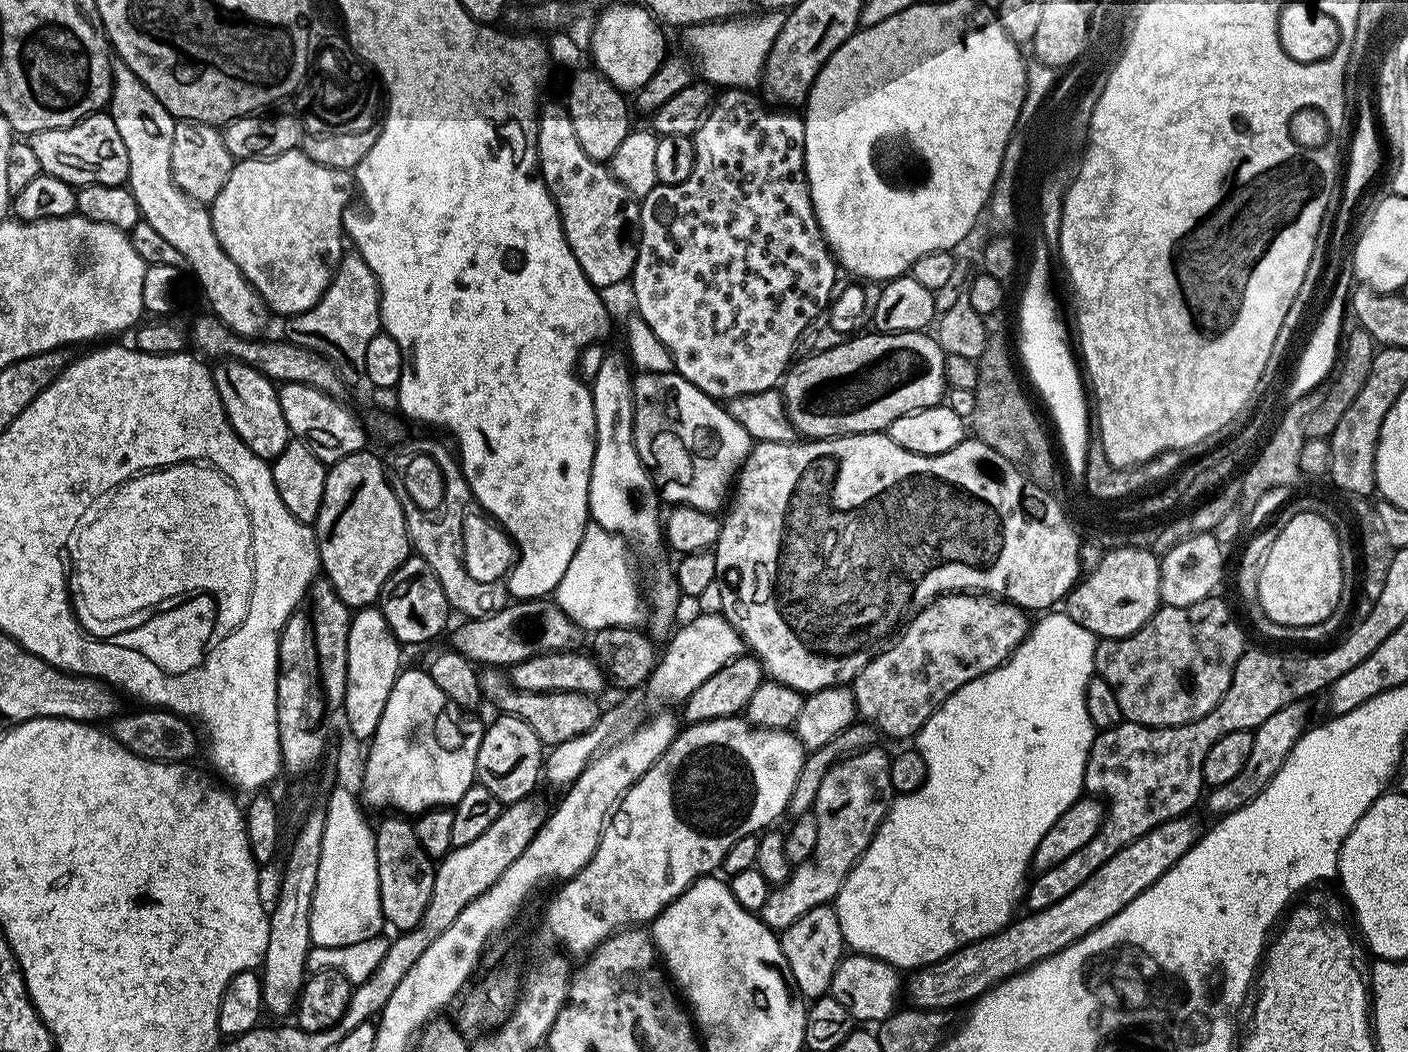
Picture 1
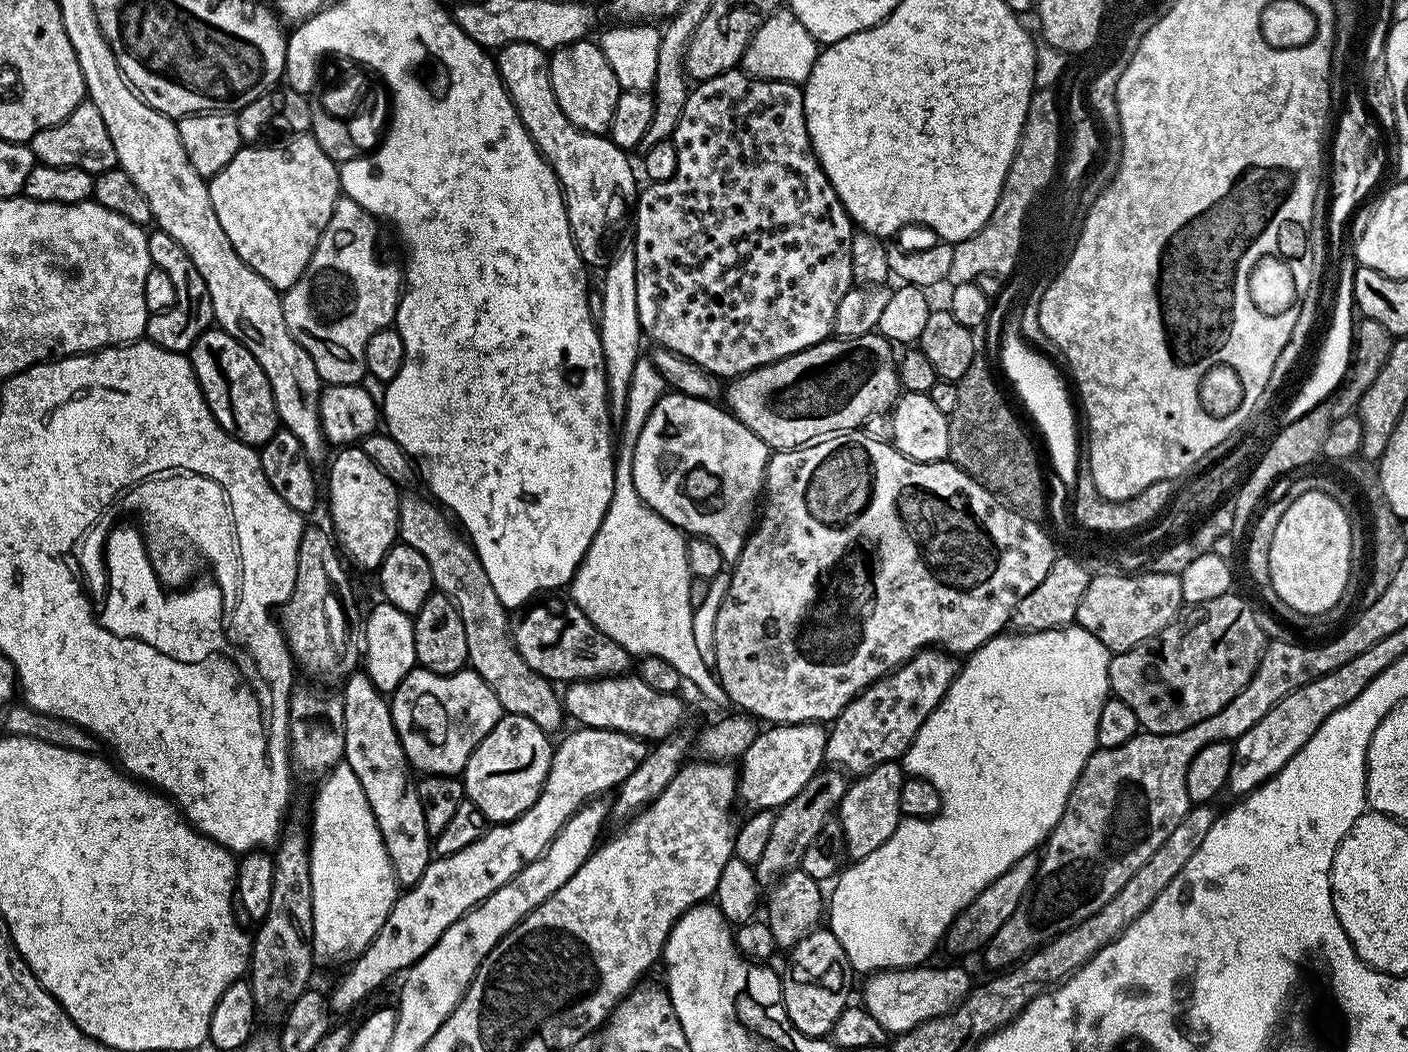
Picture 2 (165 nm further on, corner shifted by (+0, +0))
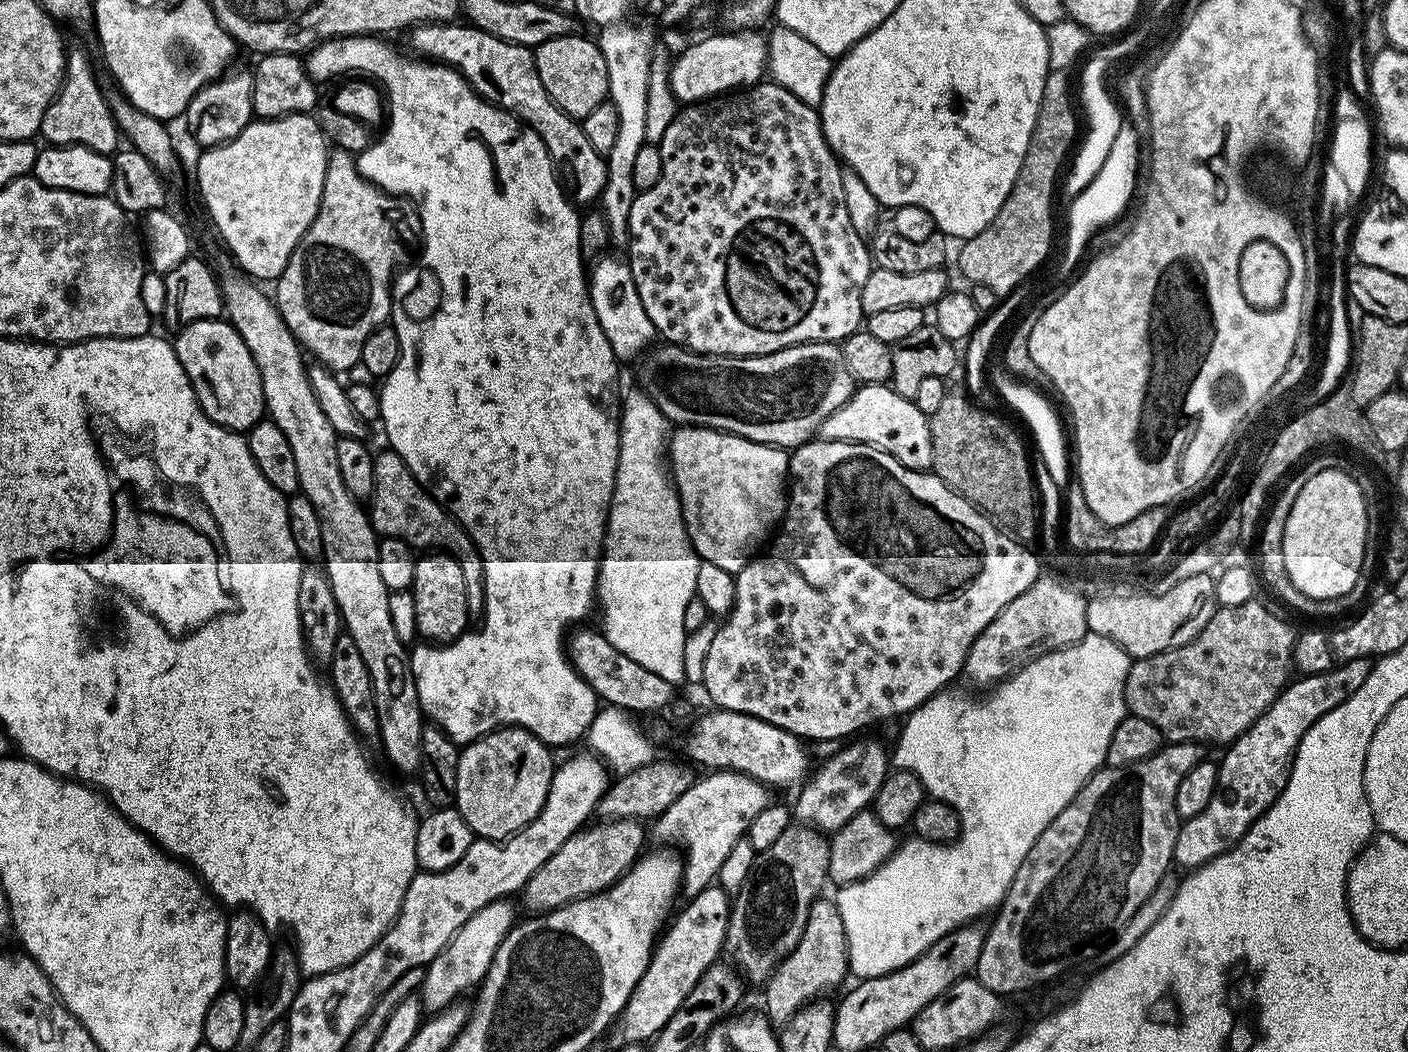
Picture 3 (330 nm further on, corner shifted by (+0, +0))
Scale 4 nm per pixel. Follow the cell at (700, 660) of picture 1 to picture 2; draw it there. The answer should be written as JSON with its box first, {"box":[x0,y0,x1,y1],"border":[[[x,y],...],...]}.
{"box":[330,726,646,1013],"border":[[[583,726],[575,730],[577,732],[570,733],[561,744],[555,745],[550,770],[546,774],[546,782],[538,798],[517,820],[505,824],[492,824],[479,840],[470,842],[470,846],[466,846],[466,850],[458,850],[458,854],[436,856],[432,863],[426,866],[426,874],[422,874],[422,878],[418,878],[416,884],[397,895],[386,922],[382,922],[382,930],[378,930],[378,934],[370,942],[370,946],[366,946],[362,955],[347,965],[348,973],[341,978],[340,985],[333,990],[332,996],[330,992],[330,1008],[333,1013],[350,1011],[371,992],[382,987],[395,972],[403,973],[417,964],[434,947],[438,938],[446,934],[450,925],[458,922],[458,918],[465,916],[475,904],[482,903],[487,896],[494,894],[494,890],[506,886],[506,882],[510,882],[514,874],[518,874],[530,862],[534,862],[534,858],[541,856],[562,830],[562,826],[582,805],[619,788],[623,780],[634,774],[641,758],[646,755],[645,741],[639,740],[637,736]]]}

